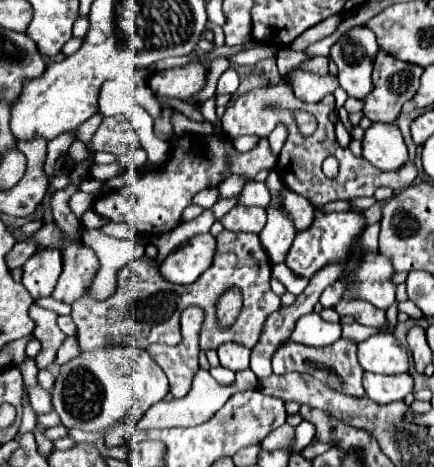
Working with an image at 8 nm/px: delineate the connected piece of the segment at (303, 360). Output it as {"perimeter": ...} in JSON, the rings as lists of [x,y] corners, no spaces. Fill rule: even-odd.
{"perimeter":[[[339,339],[333,345],[321,347],[321,349],[311,349],[309,345],[297,345],[295,341],[285,341],[277,351],[273,353],[273,373],[287,373],[287,371],[297,371],[297,373],[307,373],[325,385],[329,385],[337,393],[345,393],[351,397],[363,397],[365,391],[361,389],[361,377],[363,369],[357,361],[357,343],[351,339]]]}

